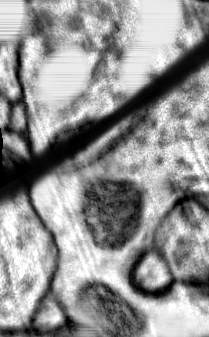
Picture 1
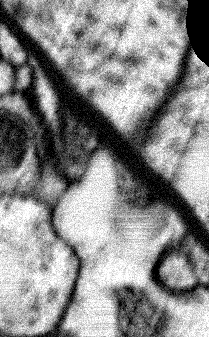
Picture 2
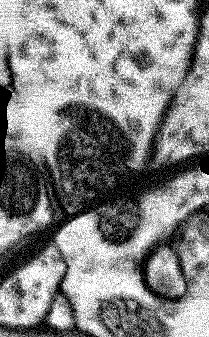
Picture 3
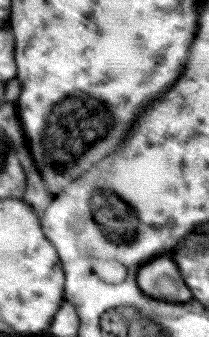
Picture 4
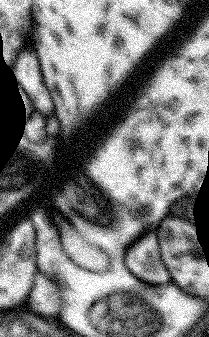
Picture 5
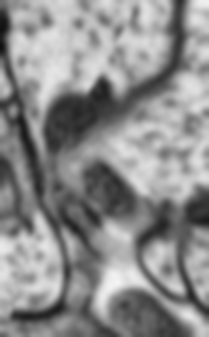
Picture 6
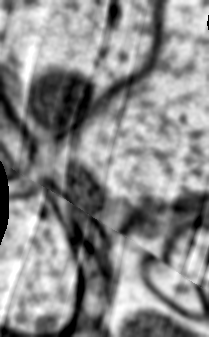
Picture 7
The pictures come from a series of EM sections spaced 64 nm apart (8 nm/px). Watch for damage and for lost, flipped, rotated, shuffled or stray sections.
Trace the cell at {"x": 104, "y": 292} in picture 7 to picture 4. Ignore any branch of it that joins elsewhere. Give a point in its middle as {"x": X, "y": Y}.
{"x": 66, "y": 328}

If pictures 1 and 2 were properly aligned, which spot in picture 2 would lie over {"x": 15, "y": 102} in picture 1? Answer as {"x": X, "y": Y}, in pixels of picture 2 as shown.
{"x": 19, "y": 65}

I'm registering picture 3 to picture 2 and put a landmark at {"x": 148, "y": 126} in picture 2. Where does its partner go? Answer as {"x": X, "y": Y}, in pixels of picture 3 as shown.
{"x": 168, "y": 122}

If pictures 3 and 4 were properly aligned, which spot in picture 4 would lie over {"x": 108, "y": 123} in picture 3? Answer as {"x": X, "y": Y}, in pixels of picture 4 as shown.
{"x": 101, "y": 104}

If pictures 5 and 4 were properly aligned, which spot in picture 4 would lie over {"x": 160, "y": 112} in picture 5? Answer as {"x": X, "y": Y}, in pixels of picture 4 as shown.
{"x": 183, "y": 135}

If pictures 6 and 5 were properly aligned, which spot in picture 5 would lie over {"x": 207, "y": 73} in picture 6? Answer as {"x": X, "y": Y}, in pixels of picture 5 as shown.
{"x": 179, "y": 62}

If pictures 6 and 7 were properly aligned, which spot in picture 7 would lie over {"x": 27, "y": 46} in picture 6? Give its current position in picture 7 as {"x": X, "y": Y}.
{"x": 8, "y": 23}

